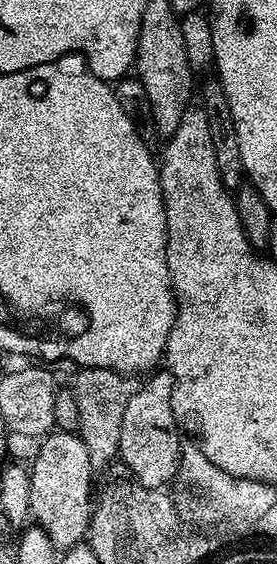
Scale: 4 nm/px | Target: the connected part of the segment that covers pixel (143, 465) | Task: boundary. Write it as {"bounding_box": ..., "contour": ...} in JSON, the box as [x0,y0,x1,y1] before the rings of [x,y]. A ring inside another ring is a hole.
{"bounding_box":[118,369,182,489],"contour":[[[160,369],[145,379],[148,380],[137,386],[130,397],[129,405],[126,406],[126,413],[123,414],[118,459],[120,463],[122,461],[128,466],[127,474],[137,483],[160,489],[168,485],[164,483],[177,478],[182,433],[172,408],[172,374],[167,369]]]}

